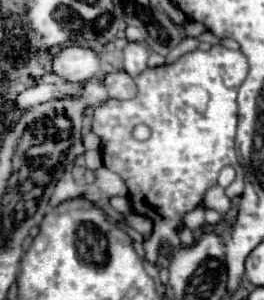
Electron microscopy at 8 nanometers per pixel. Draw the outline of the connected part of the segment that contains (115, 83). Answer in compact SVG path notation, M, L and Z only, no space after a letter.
M115 72L109 74L109 78L105 80L105 84L109 86L109 96L111 98L119 98L119 100L129 100L135 96L135 82L127 72Z

